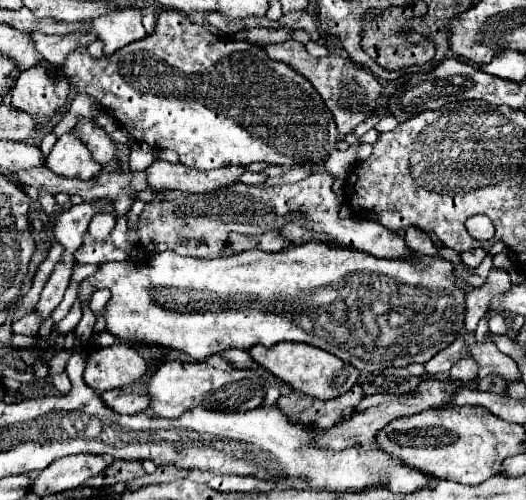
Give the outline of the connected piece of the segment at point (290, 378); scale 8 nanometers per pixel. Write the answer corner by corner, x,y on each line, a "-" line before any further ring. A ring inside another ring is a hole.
279,342
277,346
271,348
253,346
249,354
259,366
263,366
267,372
287,382
293,390
299,390
319,400
337,398
349,392
359,378
359,370
349,366
349,362
341,362
341,358
333,358
333,354
325,354
325,350
317,350
315,346
305,346
301,342

